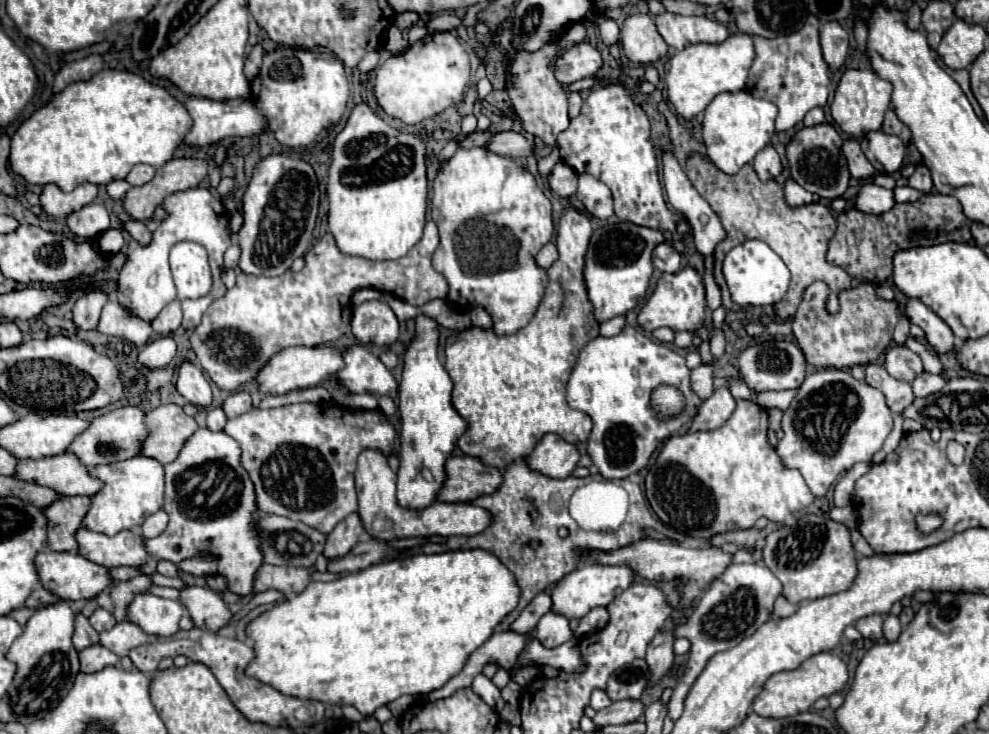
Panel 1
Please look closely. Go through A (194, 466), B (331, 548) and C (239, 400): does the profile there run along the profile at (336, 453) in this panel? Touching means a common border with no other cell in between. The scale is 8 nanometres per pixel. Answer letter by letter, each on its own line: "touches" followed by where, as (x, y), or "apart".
A: touches (243, 467)
B: touches (342, 520)
C: touches (241, 413)

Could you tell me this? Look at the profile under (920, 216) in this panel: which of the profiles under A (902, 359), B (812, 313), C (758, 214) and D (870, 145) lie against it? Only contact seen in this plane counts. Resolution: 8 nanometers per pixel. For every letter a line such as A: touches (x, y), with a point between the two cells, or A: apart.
A: apart
B: touches (867, 281)
C: touches (827, 251)
D: apart

